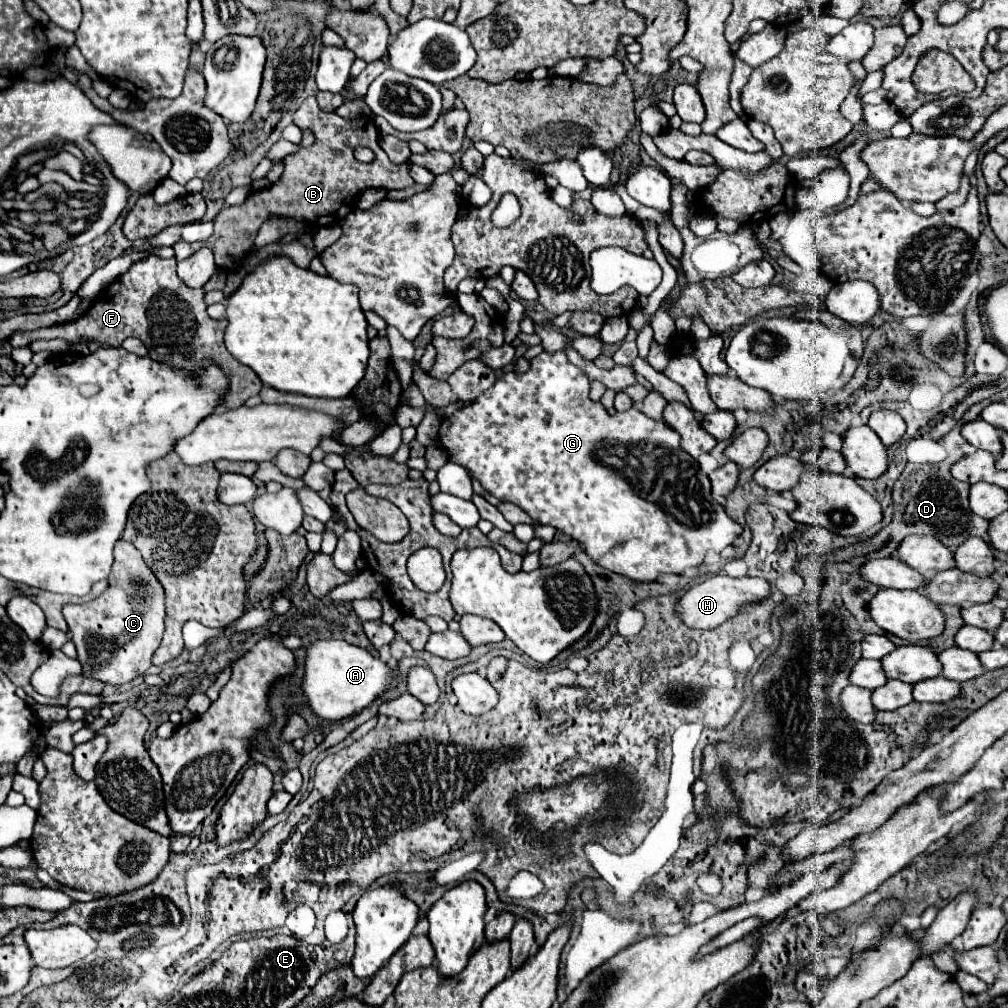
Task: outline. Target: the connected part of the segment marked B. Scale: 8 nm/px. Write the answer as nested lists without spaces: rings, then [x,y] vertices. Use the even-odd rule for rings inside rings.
[[[308,97],[294,113],[294,123],[300,129],[312,129],[316,141],[310,147],[286,155],[286,159],[282,161],[284,173],[274,185],[250,193],[250,197],[242,205],[226,207],[216,215],[214,233],[206,241],[200,241],[202,247],[212,249],[216,257],[216,267],[220,269],[238,267],[246,251],[254,245],[254,237],[268,215],[288,215],[294,219],[310,217],[310,223],[314,225],[334,225],[350,213],[352,201],[358,197],[360,191],[368,187],[408,189],[416,185],[416,181],[408,175],[408,163],[390,165],[390,159],[378,145],[378,129],[372,117],[342,119],[336,113],[320,111],[316,99]],[[358,145],[368,145],[368,149],[374,151],[374,161],[370,163],[358,161],[354,157],[354,149]]]

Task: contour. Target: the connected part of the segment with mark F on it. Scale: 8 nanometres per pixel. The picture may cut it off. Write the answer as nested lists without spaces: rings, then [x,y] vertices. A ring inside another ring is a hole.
[[[148,255],[146,259],[132,263],[124,275],[116,277],[108,287],[104,287],[82,317],[44,329],[14,331],[8,337],[8,343],[12,347],[26,347],[36,339],[64,339],[72,345],[94,341],[98,345],[120,347],[126,337],[138,337],[146,345],[150,359],[186,373],[200,373],[204,361],[210,359],[224,371],[228,379],[228,389],[220,397],[220,403],[236,409],[242,407],[248,397],[258,395],[262,381],[258,381],[258,375],[248,365],[242,365],[228,353],[224,347],[224,329],[226,317],[218,321],[208,317],[204,289],[190,289],[176,275],[174,257],[160,259],[156,255]]]

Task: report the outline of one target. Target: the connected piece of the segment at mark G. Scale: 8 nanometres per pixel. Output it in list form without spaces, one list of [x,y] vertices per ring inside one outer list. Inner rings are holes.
[[[542,351],[540,355],[536,355],[530,361],[530,369],[526,373],[522,373],[522,375],[506,373],[486,393],[482,393],[482,397],[478,397],[476,401],[472,401],[466,407],[454,411],[450,417],[442,419],[438,441],[440,441],[442,449],[448,453],[448,459],[462,467],[468,467],[488,493],[492,493],[494,497],[498,497],[502,501],[510,501],[510,503],[522,507],[540,525],[552,525],[554,529],[562,531],[564,535],[572,537],[574,541],[578,541],[584,547],[584,551],[588,553],[588,557],[594,563],[598,563],[600,567],[610,569],[618,575],[624,575],[632,581],[656,581],[658,573],[684,573],[686,569],[702,565],[708,549],[716,549],[720,553],[724,547],[732,545],[732,541],[742,533],[742,527],[738,523],[734,523],[724,513],[724,509],[718,501],[712,499],[708,477],[700,471],[698,461],[690,459],[688,453],[684,449],[680,449],[678,433],[674,433],[674,429],[670,429],[670,425],[666,425],[664,421],[654,421],[654,419],[646,417],[636,407],[630,407],[628,411],[622,411],[616,415],[608,415],[608,411],[604,409],[604,405],[600,401],[592,401],[588,397],[588,389],[590,389],[588,377],[576,365],[572,365],[568,361],[564,351],[556,351],[556,353]]]

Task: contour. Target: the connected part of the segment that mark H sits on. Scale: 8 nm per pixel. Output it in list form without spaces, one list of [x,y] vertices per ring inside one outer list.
[[[712,575],[706,577],[702,583],[692,585],[674,605],[676,615],[680,617],[680,621],[686,627],[692,629],[714,629],[720,623],[724,623],[726,619],[734,617],[742,605],[752,603],[752,601],[760,601],[764,597],[770,595],[770,585],[764,579],[758,577],[728,577],[728,575]]]

